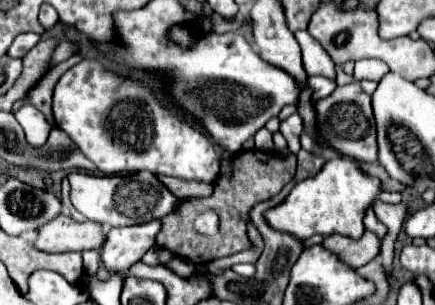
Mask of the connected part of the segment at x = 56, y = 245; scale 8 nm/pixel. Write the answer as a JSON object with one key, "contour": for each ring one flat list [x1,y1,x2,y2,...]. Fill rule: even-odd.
{"contour":[[57,216,39,228,35,248,43,252,85,252,101,248,103,238,103,226,97,222,77,222,71,216]]}

